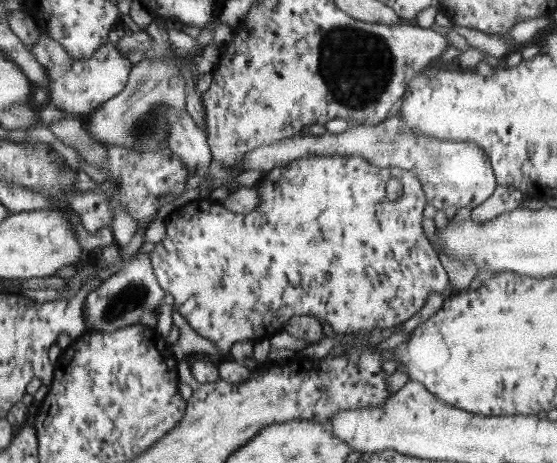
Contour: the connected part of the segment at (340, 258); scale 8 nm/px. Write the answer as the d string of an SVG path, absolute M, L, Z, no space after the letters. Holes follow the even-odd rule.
M310 155L309 157L292 160L286 165L274 167L255 185L260 193L260 205L256 210L244 215L232 213L221 205L220 201L199 199L182 205L165 219L166 238L156 244L149 253L158 284L174 298L174 309L181 314L190 326L204 338L215 344L224 357L229 358L232 345L239 340L268 340L283 330L286 321L297 315L314 317L320 322L326 321L336 334L381 330L397 326L412 318L426 304L426 299L432 292L439 292L450 297L454 292L447 272L442 266L439 254L432 248L423 229L423 212L426 206L426 196L422 184L411 171L391 167L382 169L370 164L364 157L356 155ZM390 179L402 183L404 192L396 202L386 198L386 185Z

